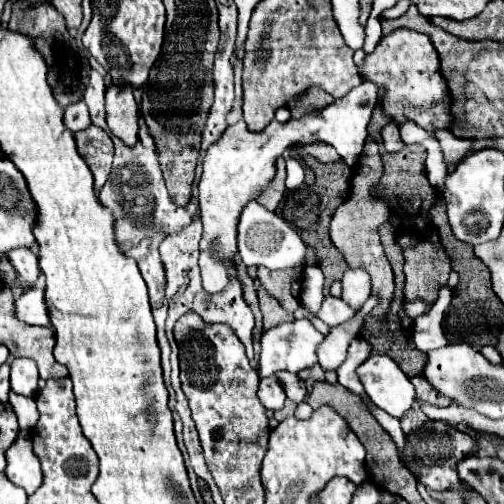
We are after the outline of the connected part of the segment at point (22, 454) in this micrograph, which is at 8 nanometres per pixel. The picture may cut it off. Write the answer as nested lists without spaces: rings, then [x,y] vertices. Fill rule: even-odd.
[[[21,431],[15,443],[7,449],[7,469],[5,475],[17,487],[23,487],[27,495],[33,495],[35,489],[41,485],[41,465],[35,459],[29,431]]]

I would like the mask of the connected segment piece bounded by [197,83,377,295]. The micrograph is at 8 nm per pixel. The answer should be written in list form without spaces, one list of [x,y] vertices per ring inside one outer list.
[[[361,83],[345,97],[335,99],[331,105],[321,109],[323,113],[307,115],[301,119],[289,119],[287,123],[271,121],[267,129],[261,133],[251,133],[245,121],[239,121],[227,127],[219,141],[215,141],[203,157],[203,175],[199,181],[199,211],[203,221],[203,237],[201,237],[201,279],[203,289],[207,293],[219,293],[229,285],[229,265],[237,255],[237,225],[241,209],[247,207],[249,201],[255,201],[265,187],[275,177],[277,159],[283,155],[287,147],[293,143],[310,144],[313,141],[329,143],[337,149],[341,159],[355,167],[357,159],[363,151],[367,139],[367,123],[371,119],[373,107],[377,103],[377,87],[373,83]]]

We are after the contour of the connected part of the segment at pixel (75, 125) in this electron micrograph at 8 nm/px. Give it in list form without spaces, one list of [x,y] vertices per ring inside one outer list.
[[[77,101],[65,109],[67,109],[65,111],[65,127],[71,129],[73,133],[79,133],[91,125],[89,111],[87,111],[87,105],[83,101]]]

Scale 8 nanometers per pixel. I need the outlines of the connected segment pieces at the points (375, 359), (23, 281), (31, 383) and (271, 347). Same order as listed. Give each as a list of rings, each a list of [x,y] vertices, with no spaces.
[[[371,355],[359,365],[359,379],[373,403],[393,417],[403,417],[413,407],[413,385],[399,365],[387,355]]]
[[[15,249],[15,251],[11,251],[9,261],[15,267],[17,279],[15,279],[15,283],[9,283],[7,287],[11,291],[15,291],[15,297],[19,297],[25,289],[31,289],[41,275],[39,265],[37,265],[37,255],[29,249]]]
[[[14,358],[11,361],[11,389],[19,395],[35,395],[39,383],[39,373],[35,361]]]
[[[299,319],[292,322],[281,323],[269,331],[263,333],[261,337],[261,353],[259,353],[259,367],[257,373],[259,377],[269,377],[275,371],[291,371],[299,373],[303,369],[309,369],[317,363],[317,353],[315,347],[324,339],[322,335],[308,319]]]

